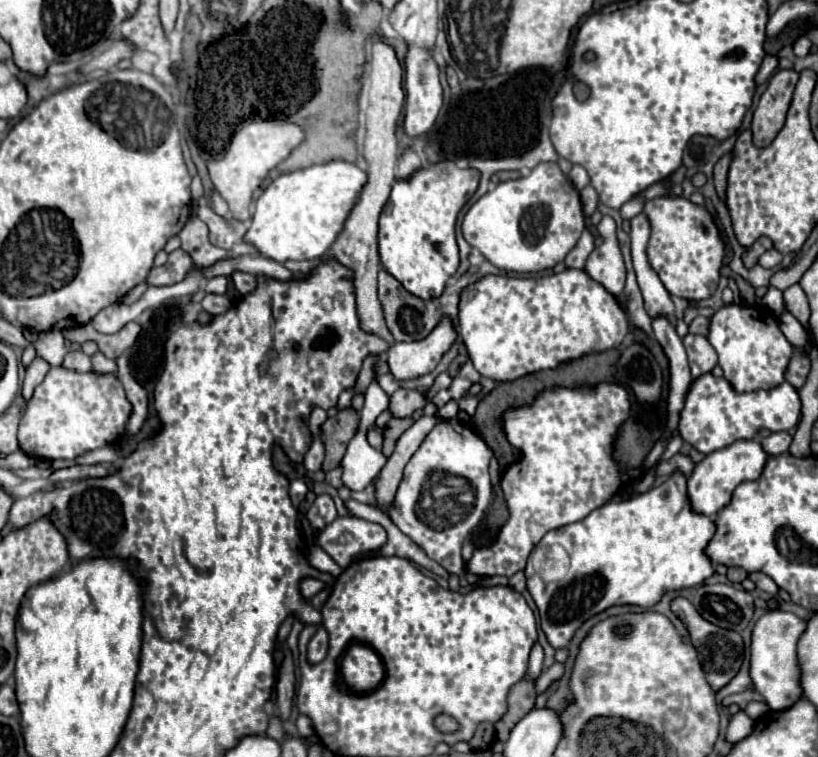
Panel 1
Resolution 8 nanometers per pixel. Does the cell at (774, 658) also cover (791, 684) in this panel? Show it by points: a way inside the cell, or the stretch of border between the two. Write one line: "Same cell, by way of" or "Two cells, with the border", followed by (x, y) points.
Same cell, by way of (775, 673)

